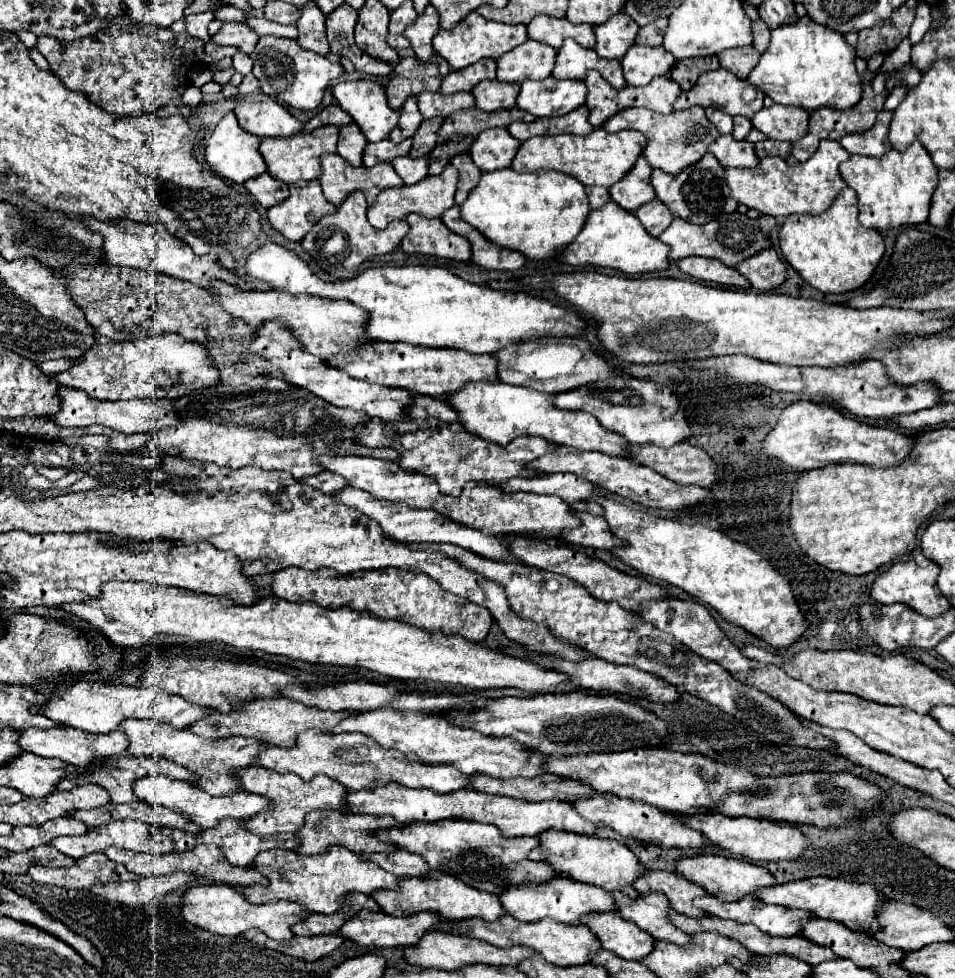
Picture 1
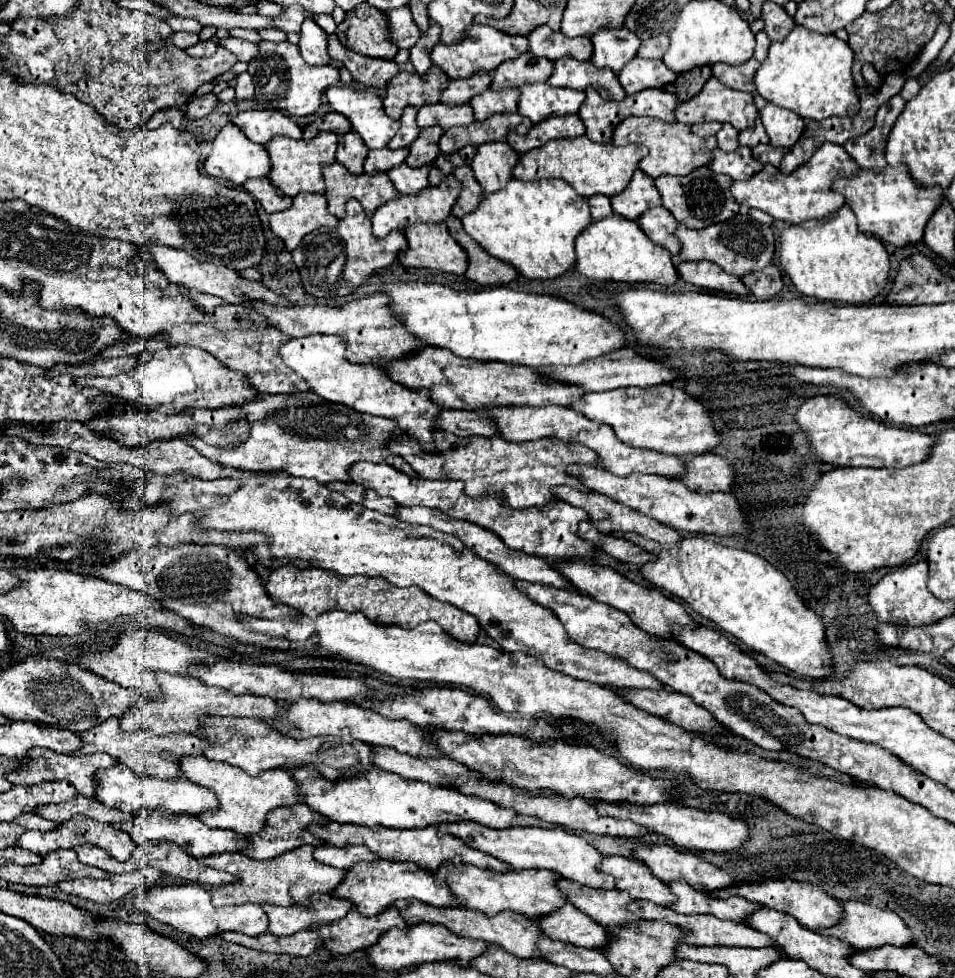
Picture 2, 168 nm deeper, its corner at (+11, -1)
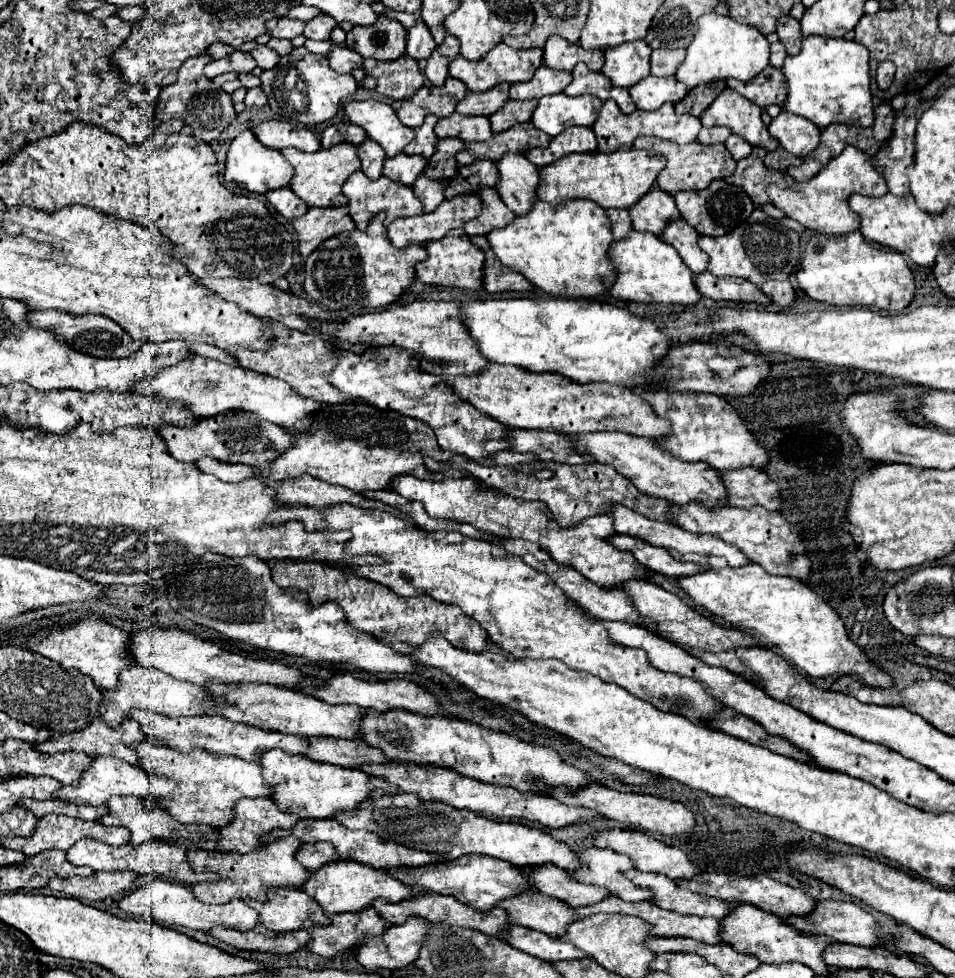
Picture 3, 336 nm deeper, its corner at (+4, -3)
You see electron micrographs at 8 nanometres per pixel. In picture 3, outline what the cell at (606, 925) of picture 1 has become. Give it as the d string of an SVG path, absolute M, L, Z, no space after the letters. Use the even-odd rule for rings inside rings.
M528 890L512 900L504 900L500 906L508 912L508 920L512 924L522 924L552 938L562 936L564 928L578 920L568 904L534 890Z

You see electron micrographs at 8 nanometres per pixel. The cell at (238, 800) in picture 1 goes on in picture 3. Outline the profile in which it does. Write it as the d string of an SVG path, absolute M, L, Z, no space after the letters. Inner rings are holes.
M96 756L92 758L90 766L82 772L80 782L76 786L62 786L60 790L56 790L52 794L52 798L58 800L68 800L74 804L90 804L90 806L100 806L106 804L110 796L168 796L172 790L176 790L174 780L168 778L154 778L148 776L148 772L144 772L140 766L132 766L122 762L120 758L114 756Z

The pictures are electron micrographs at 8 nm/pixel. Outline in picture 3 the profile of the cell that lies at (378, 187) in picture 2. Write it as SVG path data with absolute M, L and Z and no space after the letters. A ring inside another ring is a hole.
M354 172L350 176L350 180L344 182L344 194L348 196L348 210L352 220L356 222L358 230L366 230L368 222L372 216L376 216L378 212L386 212L386 220L384 224L392 224L396 218L406 218L406 216L420 216L424 214L422 202L414 196L414 190L410 186L404 184L396 184L392 180L388 180L386 176L380 176L378 180L370 180L364 172Z

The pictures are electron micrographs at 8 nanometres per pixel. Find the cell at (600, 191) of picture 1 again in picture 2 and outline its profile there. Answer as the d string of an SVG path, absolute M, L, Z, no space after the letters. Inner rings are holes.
M595 194L591 198L587 198L589 202L589 208L591 208L591 216L593 220L599 220L599 218L605 218L609 216L613 210L611 210L611 204L609 204L609 198L603 196L603 194Z

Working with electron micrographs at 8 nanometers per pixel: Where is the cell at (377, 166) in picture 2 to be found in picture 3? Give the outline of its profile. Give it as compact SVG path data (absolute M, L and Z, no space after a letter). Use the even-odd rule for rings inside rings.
M400 154L384 162L384 176L388 176L394 182L412 186L414 180L424 172L424 168L426 168L426 160L422 156Z

